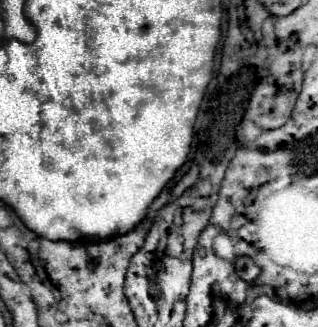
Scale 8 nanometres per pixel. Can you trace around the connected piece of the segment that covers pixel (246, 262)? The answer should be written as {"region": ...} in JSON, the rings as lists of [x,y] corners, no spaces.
{"region":[[[238,256],[236,258],[236,270],[238,270],[238,274],[240,274],[240,278],[242,280],[256,280],[256,276],[260,274],[260,268],[254,264],[254,260],[252,258],[248,258],[248,256]]]}

